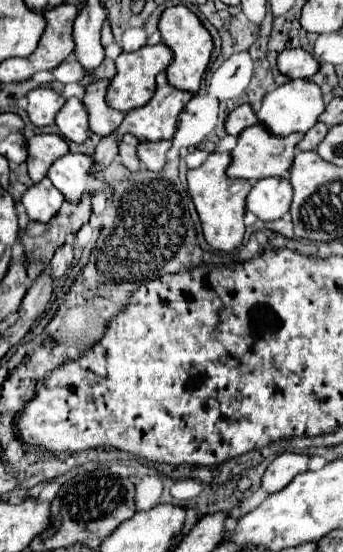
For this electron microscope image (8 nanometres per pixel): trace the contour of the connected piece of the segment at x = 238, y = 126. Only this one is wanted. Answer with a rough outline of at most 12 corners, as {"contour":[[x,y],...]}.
{"contour":[[251,104],[237,106],[225,122],[227,134],[239,136],[257,124]]}

